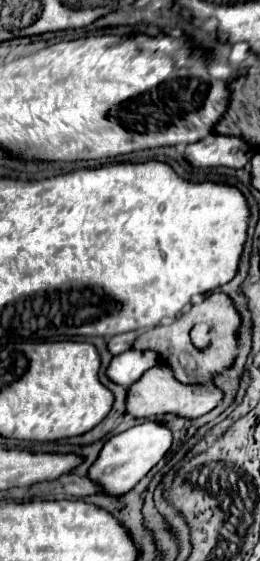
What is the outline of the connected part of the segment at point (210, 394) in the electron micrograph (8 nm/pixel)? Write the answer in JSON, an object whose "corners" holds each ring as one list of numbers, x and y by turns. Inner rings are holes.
{"corners":[[156,364,148,372,144,372,144,376,138,382,134,382,128,388,126,408,136,418,148,418,148,416,164,414,164,412,172,412,184,418,200,418,208,414,210,410,214,410,222,402,222,396,224,396,222,390,216,388,214,384,208,384,208,386,206,384,182,384,176,380,170,366]]}

